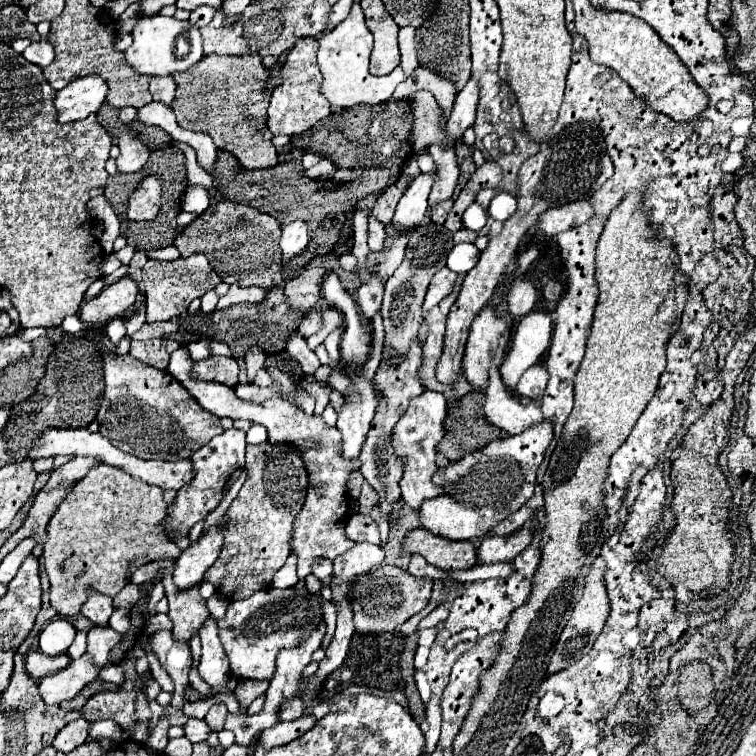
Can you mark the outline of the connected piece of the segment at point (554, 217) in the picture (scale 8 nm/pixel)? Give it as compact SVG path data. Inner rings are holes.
M577 200L573 204L565 204L541 214L539 230L545 236L555 236L569 228L585 224L591 216L593 216L593 206L589 204L589 200Z

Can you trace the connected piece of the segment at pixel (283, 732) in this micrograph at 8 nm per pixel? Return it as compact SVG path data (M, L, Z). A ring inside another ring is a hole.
M305 714L305 716L301 716L295 722L279 722L273 728L267 728L265 732L261 732L259 738L263 740L263 744L267 748L289 744L295 738L299 738L301 734L305 734L307 730L311 730L315 726L315 722L317 722L315 714Z

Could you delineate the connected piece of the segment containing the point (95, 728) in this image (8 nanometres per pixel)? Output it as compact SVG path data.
M97 720L89 724L89 734L93 740L97 738L111 738L113 742L121 740L121 726L113 720Z

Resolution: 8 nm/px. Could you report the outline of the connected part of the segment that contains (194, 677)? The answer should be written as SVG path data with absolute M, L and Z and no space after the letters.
M197 668L191 670L189 680L191 680L191 686L193 686L197 692L201 692L205 698L210 698L212 696L210 686L197 674Z

